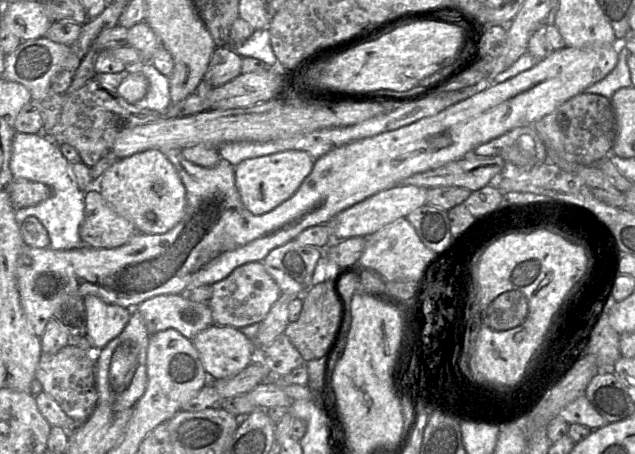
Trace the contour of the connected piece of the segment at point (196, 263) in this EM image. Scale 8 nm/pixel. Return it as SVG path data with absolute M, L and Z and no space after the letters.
M619 44L564 47L553 51L529 70L505 82L494 83L436 115L424 117L396 130L336 147L314 161L312 171L290 198L259 215L251 213L241 200L235 181L235 166L221 159L214 167L202 167L186 160L182 156L182 148L154 148L165 154L184 184L186 207L182 219L165 233L137 232L127 243L116 248L93 248L85 245L71 250L54 250L49 246L35 248L25 245L18 259L16 275L21 304L29 326L34 334L41 338L49 320L55 317L60 305L71 296L84 298L87 295L95 295L106 303L132 309L157 295L180 294L186 287L212 285L246 262L262 262L272 249L294 240L306 228L328 223L346 208L379 191L400 184L413 174L460 159L470 154L477 145L499 137L515 127L533 125L567 100L606 77L615 68L618 56Z

